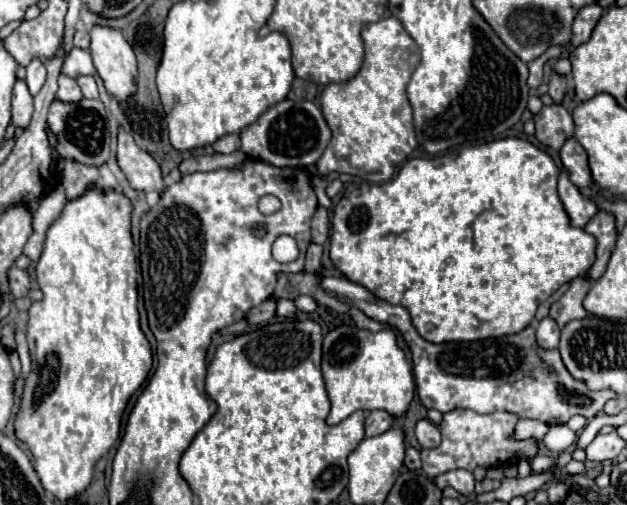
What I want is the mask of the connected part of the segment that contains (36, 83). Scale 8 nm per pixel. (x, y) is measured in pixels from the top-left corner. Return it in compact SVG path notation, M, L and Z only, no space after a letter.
M34 58L26 68L26 84L28 84L28 90L32 96L36 96L40 92L40 88L44 86L44 80L46 80L46 68L42 62L36 62L36 58Z

